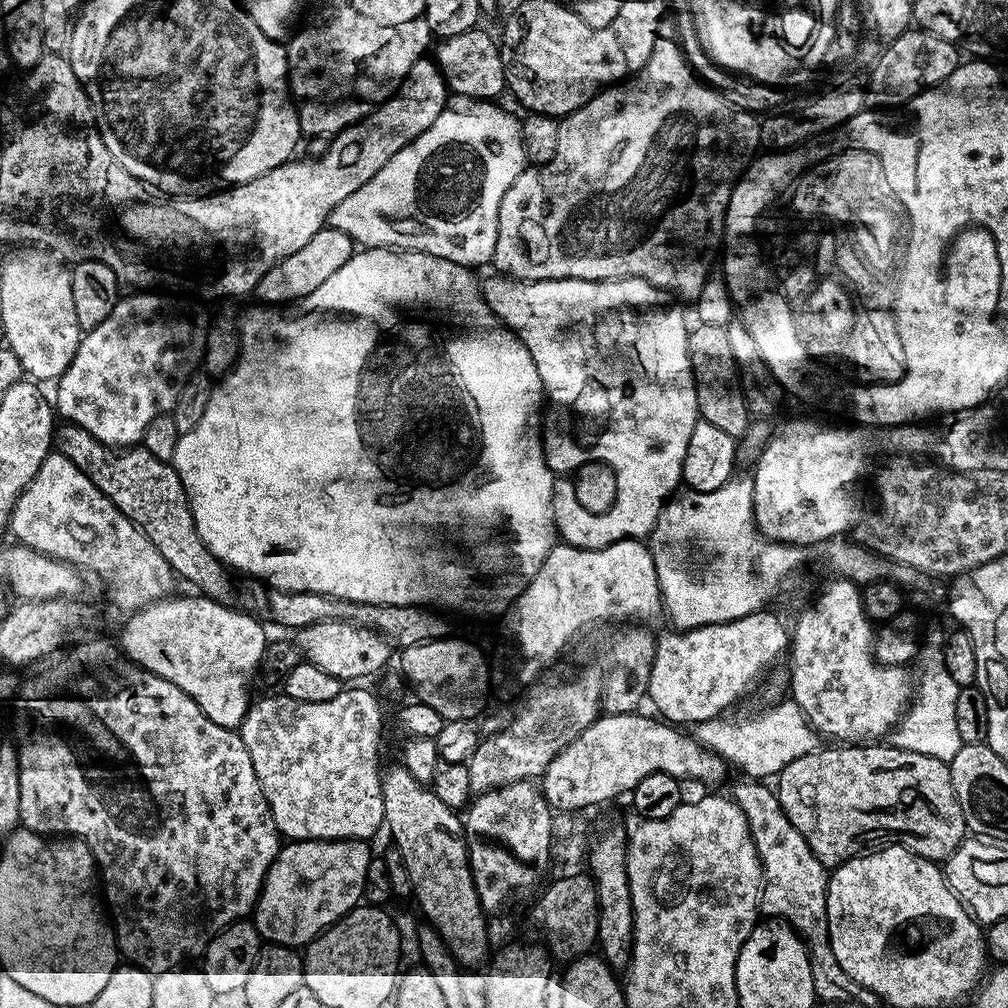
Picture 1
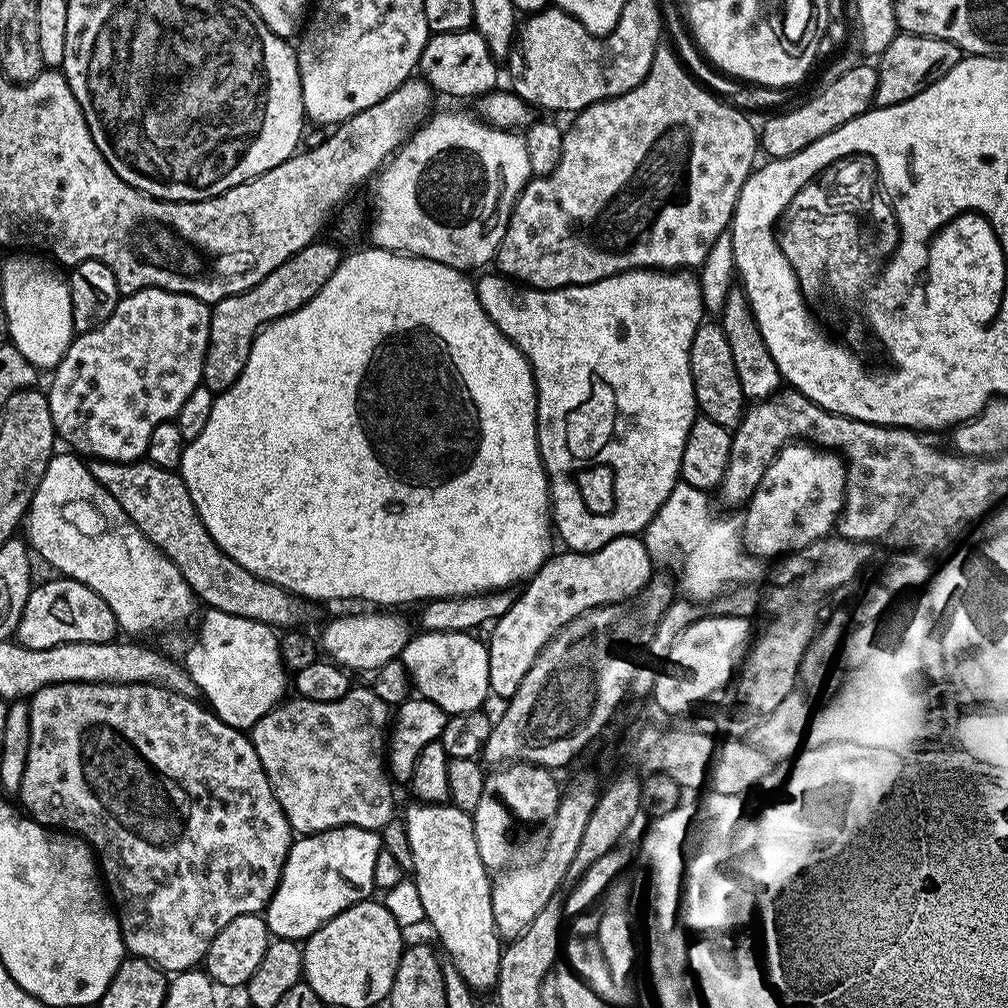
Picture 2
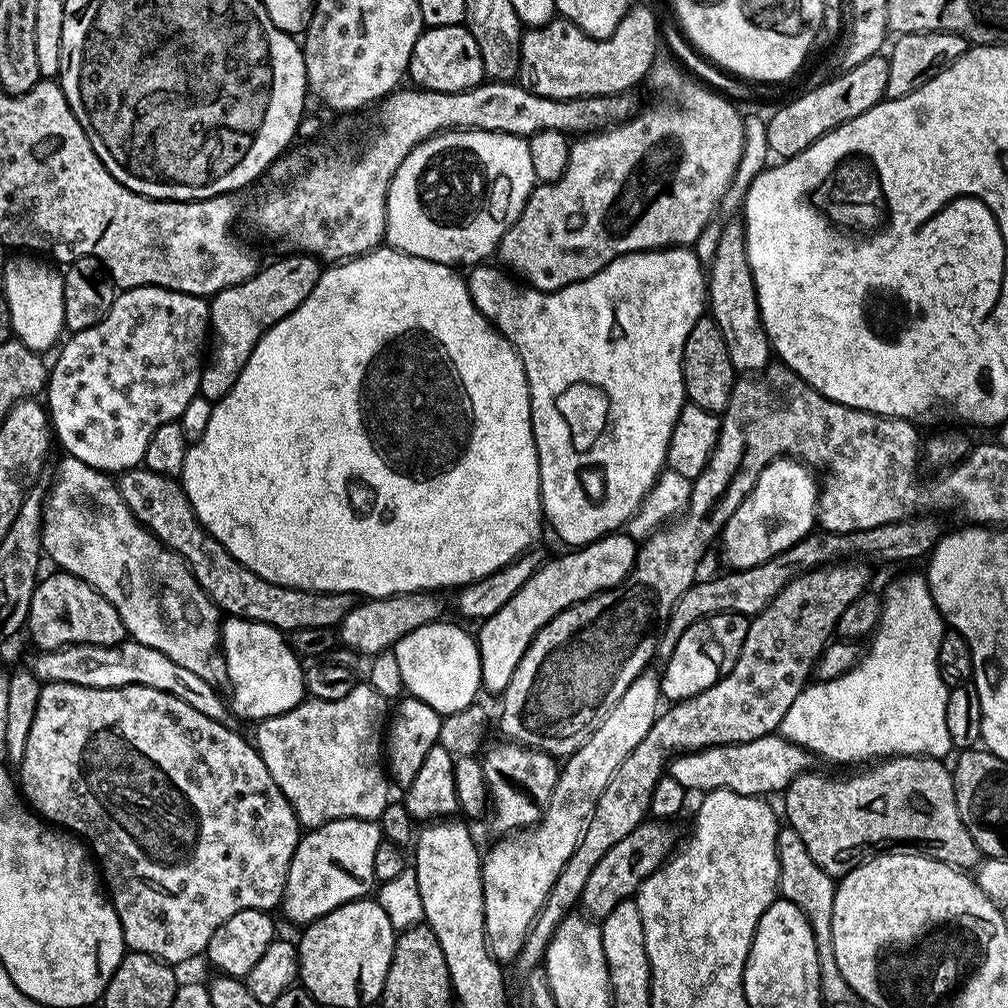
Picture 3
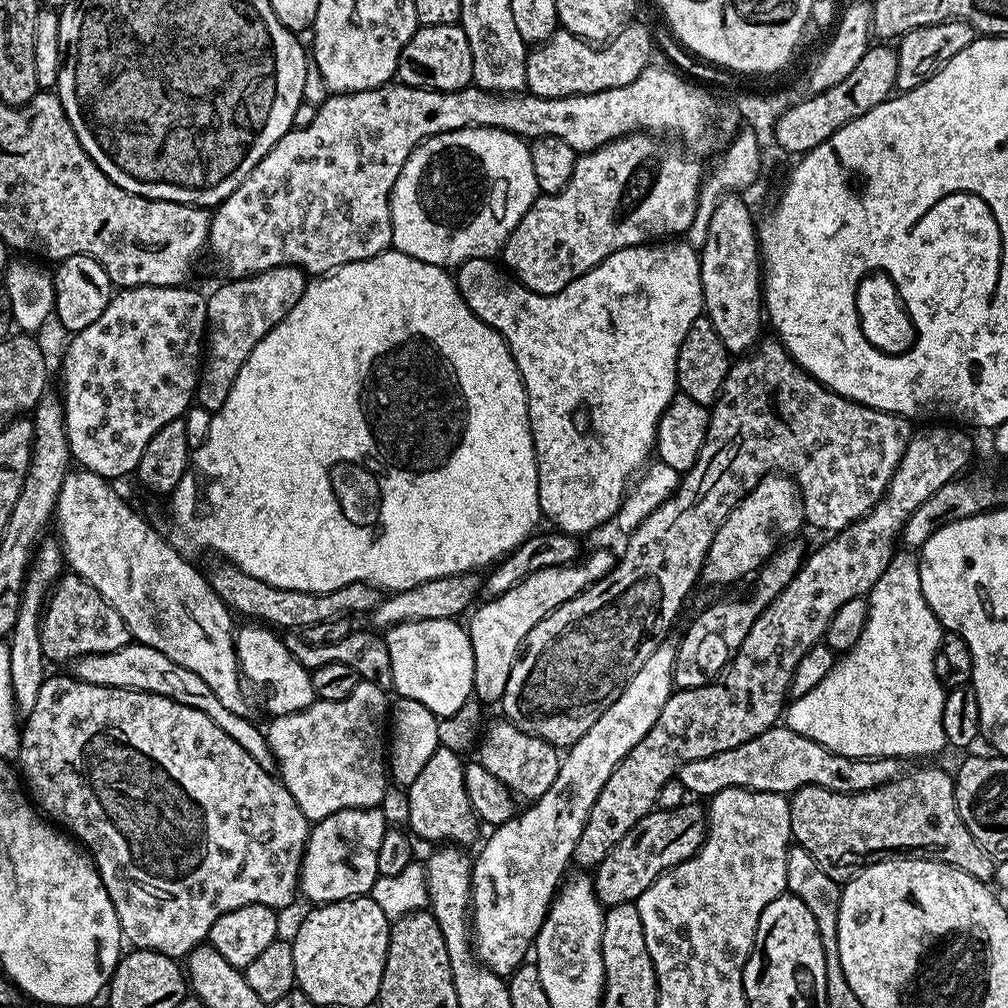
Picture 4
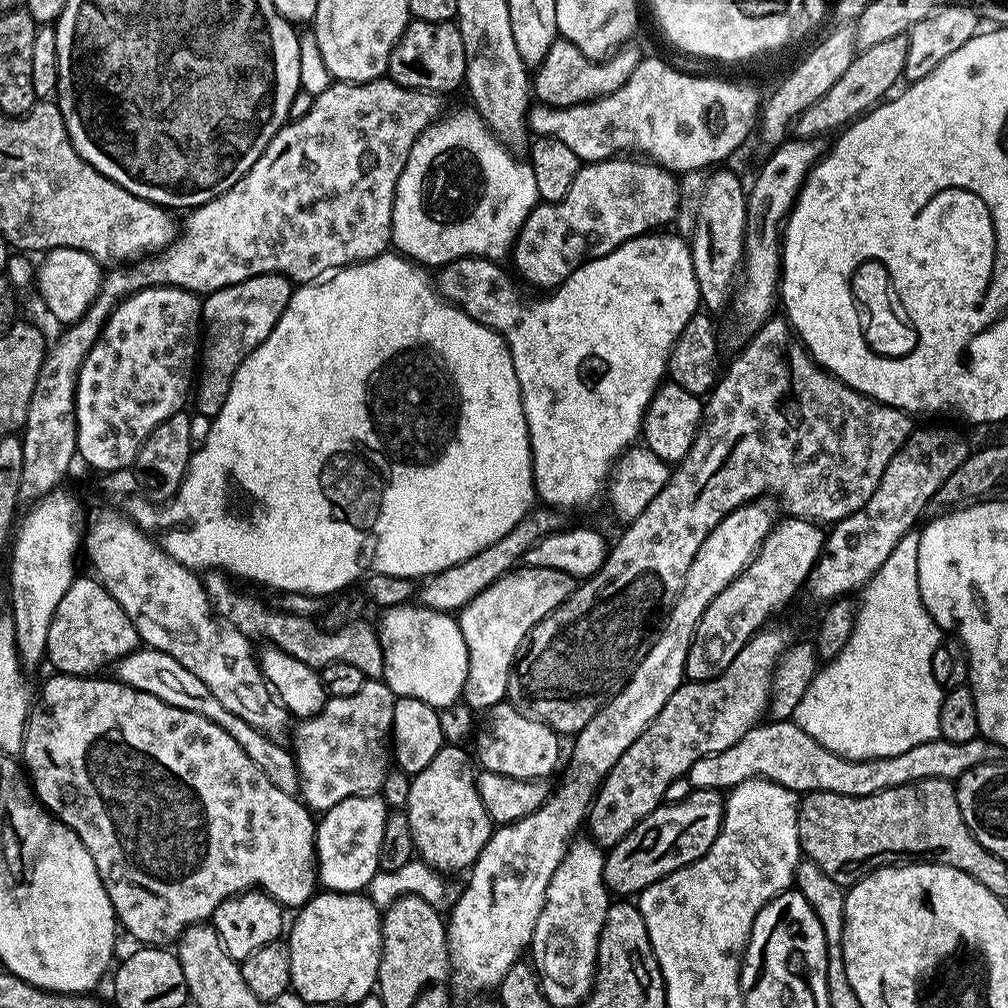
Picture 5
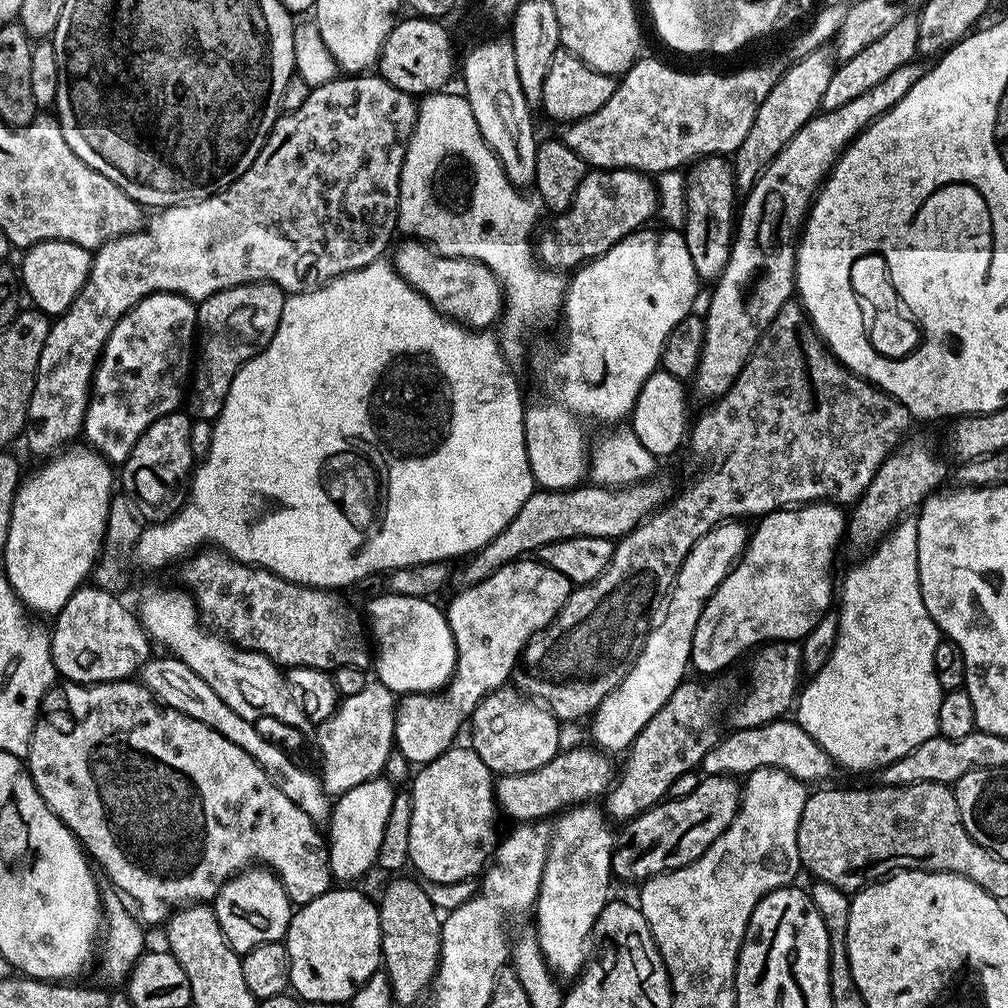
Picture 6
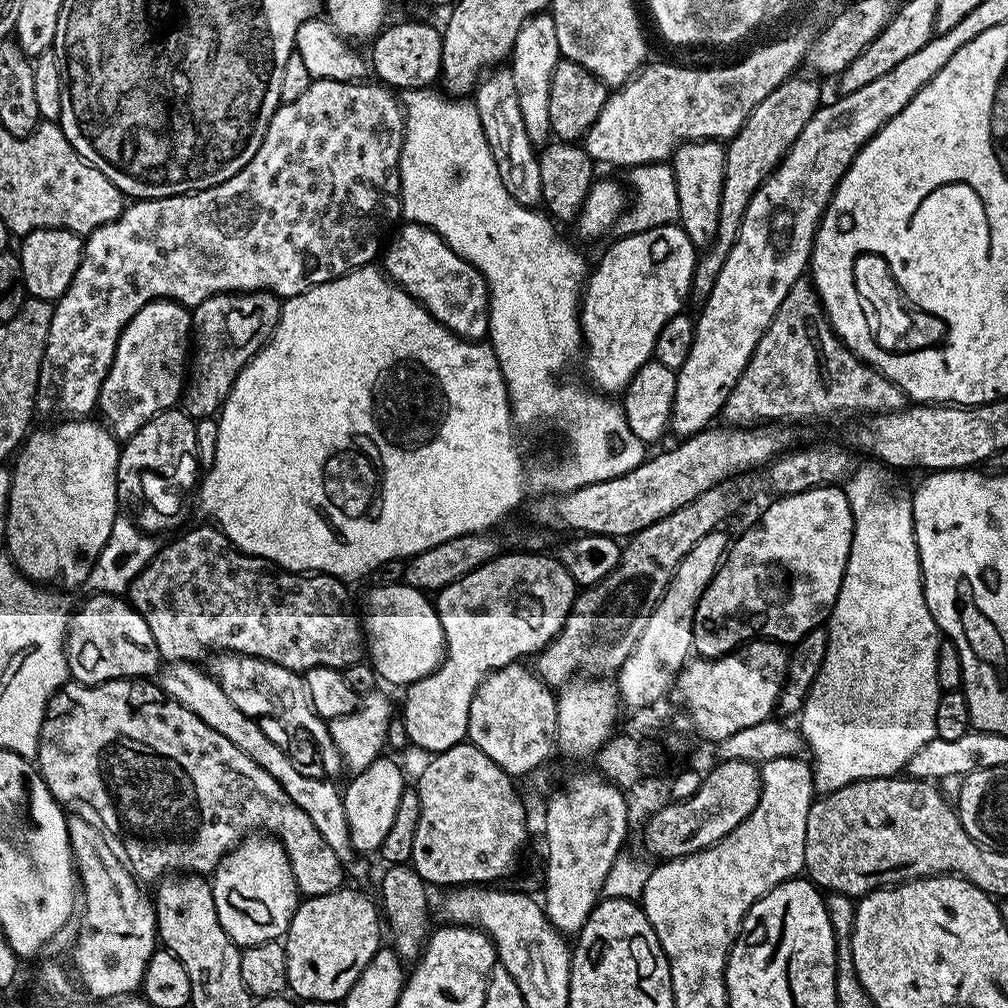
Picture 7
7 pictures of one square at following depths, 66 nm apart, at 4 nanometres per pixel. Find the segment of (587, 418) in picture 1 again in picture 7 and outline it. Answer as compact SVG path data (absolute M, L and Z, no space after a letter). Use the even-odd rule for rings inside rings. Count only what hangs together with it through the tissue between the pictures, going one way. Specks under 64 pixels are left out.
M404 222L395 232L396 237L387 241L382 252L382 268L388 279L399 288L405 288L433 318L456 336L483 341L488 334L488 284L480 271L463 260L432 228ZM679 223L660 224L633 236L622 236L604 252L600 265L591 269L580 302L580 330L586 355L584 368L595 387L604 394L623 393L624 387L638 374L644 363L653 359L658 330L685 307L684 299L692 292L698 249L690 242Z

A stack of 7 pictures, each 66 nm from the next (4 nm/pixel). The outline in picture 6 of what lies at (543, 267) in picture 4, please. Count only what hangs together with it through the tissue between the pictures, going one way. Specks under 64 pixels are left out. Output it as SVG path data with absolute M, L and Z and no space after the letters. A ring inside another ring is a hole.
M633 168L588 170L585 171L568 209L553 215L552 221L539 229L534 240L534 251L546 268L575 270L581 264L595 260L603 252L610 250L610 246L630 233L641 231L651 221L648 219L655 217L657 212L656 186L645 173L636 172Z

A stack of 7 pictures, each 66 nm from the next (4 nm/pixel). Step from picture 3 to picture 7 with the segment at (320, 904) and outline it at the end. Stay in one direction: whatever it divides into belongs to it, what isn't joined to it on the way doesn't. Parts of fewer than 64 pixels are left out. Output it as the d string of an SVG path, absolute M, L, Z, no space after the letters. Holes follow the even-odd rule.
M379 758L361 772L355 773L351 779L353 780L348 785L343 785L342 795L348 829L352 831L352 846L360 854L379 853L382 838L386 838L386 833L390 831L394 813L398 810L398 801L401 800L406 787L404 772L394 761Z

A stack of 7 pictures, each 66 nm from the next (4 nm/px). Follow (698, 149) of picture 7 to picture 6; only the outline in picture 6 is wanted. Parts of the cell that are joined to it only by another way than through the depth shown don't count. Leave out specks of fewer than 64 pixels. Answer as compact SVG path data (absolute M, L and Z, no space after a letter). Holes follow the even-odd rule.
M723 155L700 157L686 172L686 206L682 231L686 250L690 250L690 262L694 262L694 270L701 281L719 280L730 258L737 219L738 189L733 161Z

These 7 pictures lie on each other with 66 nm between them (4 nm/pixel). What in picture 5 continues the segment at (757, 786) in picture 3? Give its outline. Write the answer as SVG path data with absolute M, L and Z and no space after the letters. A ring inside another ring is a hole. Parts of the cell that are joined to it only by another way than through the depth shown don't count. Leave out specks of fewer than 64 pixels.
M772 720L761 722L730 750L722 750L713 756L698 758L688 771L688 781L693 789L714 788L731 790L747 780L772 780L786 786L797 794L810 792L829 792L842 794L850 798L866 798L882 790L913 784L919 780L957 781L966 770L979 764L999 761L1002 749L987 738L977 738L970 742L950 742L943 738L922 742L922 746L913 746L902 754L890 758L870 758L869 760L851 760L842 758L826 746L814 742L806 730L802 730L792 720Z

